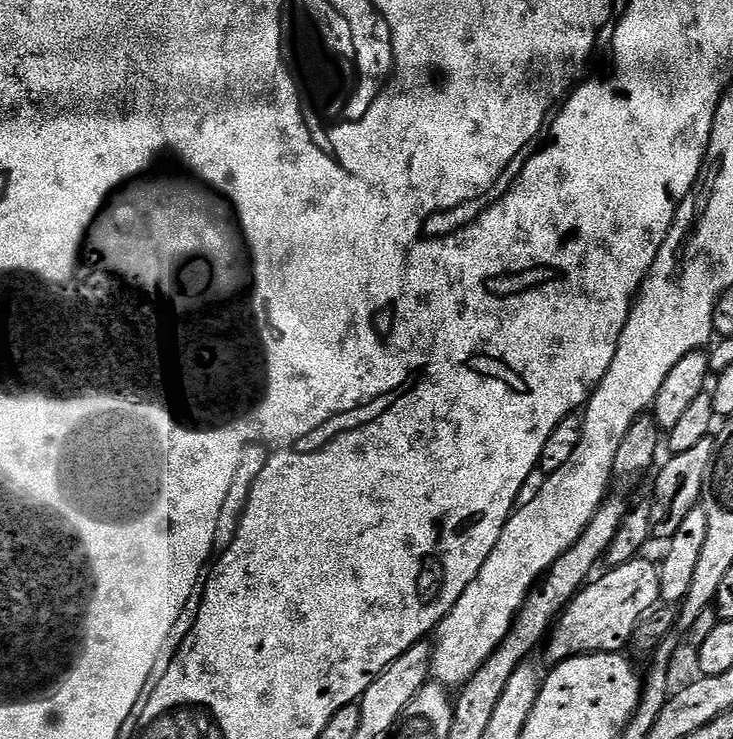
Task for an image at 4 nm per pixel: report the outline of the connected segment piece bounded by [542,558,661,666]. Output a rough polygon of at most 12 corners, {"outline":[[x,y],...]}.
{"outline":[[637,558],[581,588],[543,645],[548,666],[620,654],[661,603]]}

